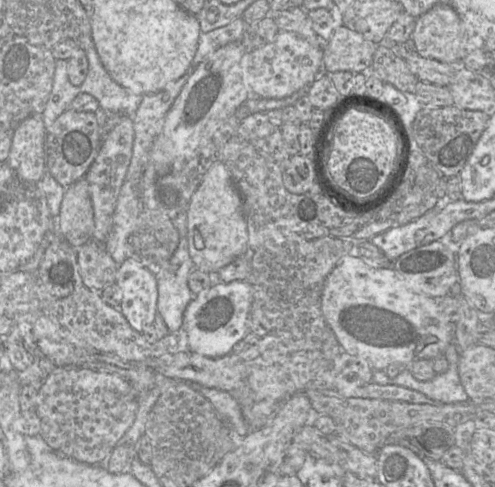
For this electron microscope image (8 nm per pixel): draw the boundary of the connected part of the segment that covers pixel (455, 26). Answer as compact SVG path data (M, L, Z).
M435 5L418 17L411 38L416 52L422 57L461 65L465 29L458 13L450 5Z

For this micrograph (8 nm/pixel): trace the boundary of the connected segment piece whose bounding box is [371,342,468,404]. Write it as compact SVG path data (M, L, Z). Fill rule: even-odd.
M451 342L444 352L448 362L448 369L435 375L429 381L418 381L413 377L410 370L404 368L395 378L389 378L385 371L374 371L372 383L379 385L396 385L422 393L429 399L446 403L460 403L468 400L459 378L458 358L459 350L454 342Z

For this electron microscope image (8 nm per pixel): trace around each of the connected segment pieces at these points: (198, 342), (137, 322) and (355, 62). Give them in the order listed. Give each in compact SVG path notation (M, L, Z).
M232 281L212 285L194 296L184 313L188 350L212 358L232 353L234 346L249 331L253 301L254 288L247 281Z
M127 258L118 267L116 282L122 292L122 302L119 308L125 316L131 327L137 332L142 331L154 324L155 317L158 313L158 287L156 275L142 266L139 262Z
M345 24L336 27L323 49L322 72L367 73L377 45Z

